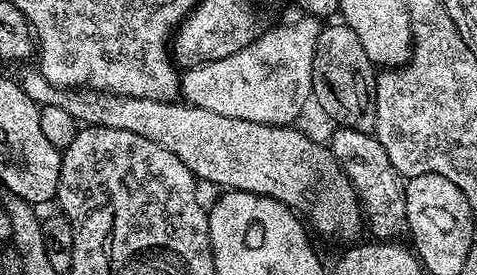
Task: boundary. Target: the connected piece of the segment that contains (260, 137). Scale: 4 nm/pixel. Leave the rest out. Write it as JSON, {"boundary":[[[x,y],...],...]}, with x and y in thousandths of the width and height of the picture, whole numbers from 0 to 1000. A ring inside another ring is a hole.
{"boundary":[[[80,247],[50,258],[42,309],[46,331],[82,389],[124,385],[166,451],[285,480],[285,495],[302,495],[302,509],[319,509],[319,524],[352,538],[352,553],[377,567],[409,651],[426,665],[451,662],[465,676],[457,684],[579,720],[627,767],[650,749],[648,818],[658,818],[683,865],[711,865],[725,880],[717,887],[734,887],[748,869],[742,862],[751,847],[761,847],[759,742],[742,673],[711,611],[698,545],[690,527],[675,520],[673,531],[646,491],[616,473],[625,465],[495,436],[486,422],[461,422],[373,364],[321,371],[314,356],[258,356],[252,342],[224,342],[210,327],[122,324],[105,313]],[[650,618],[658,618],[660,633],[658,709],[652,720]]]}

